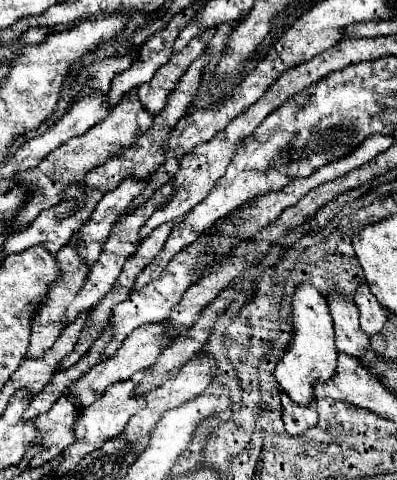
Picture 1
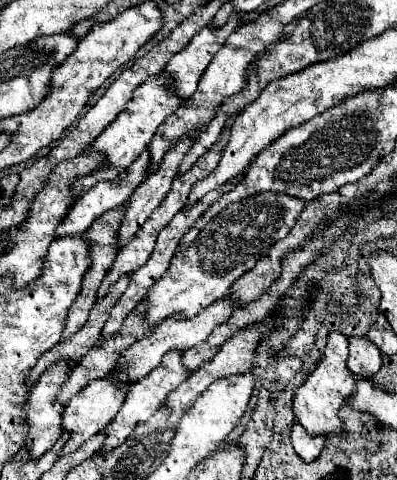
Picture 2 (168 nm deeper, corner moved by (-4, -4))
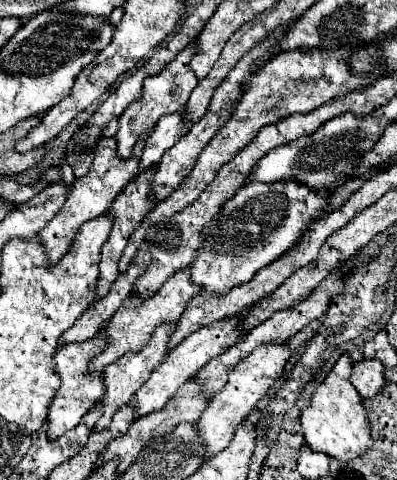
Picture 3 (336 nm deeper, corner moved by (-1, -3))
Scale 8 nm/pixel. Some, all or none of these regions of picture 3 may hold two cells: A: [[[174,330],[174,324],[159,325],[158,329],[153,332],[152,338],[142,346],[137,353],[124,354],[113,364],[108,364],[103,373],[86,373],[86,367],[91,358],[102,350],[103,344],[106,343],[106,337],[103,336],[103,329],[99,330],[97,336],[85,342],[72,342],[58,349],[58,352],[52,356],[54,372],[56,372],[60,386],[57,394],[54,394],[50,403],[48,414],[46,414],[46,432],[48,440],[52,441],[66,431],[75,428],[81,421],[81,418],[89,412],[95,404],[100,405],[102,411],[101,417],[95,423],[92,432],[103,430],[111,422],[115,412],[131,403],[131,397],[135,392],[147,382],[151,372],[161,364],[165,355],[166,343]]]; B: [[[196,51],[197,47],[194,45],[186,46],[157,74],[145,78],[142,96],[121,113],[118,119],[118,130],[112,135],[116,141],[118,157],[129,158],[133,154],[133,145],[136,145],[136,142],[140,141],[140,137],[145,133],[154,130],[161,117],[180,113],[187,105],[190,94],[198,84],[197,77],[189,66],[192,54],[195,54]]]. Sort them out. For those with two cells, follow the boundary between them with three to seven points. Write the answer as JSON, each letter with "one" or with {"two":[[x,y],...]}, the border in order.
{"A":{"two":[[101,373],[103,391],[97,403]]},"B":"one"}

